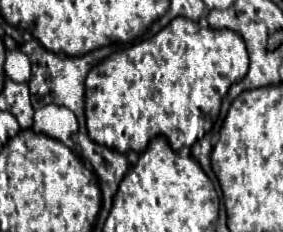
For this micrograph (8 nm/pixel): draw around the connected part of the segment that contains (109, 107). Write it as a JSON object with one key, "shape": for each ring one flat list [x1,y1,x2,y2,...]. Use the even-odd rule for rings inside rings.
{"shape":[[175,18,155,36,117,50,91,68,85,82,87,132,93,142,123,154,127,150,143,152,155,136,167,138,173,150,181,150,183,146,191,146,195,140,203,138,213,128,223,96,231,84,247,76,247,68,249,58,245,42,237,32,227,28,201,28,195,20]]}

